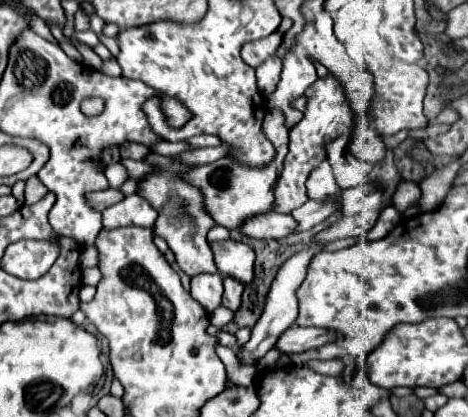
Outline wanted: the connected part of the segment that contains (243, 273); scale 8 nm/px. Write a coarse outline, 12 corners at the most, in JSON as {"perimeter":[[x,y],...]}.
{"perimeter":[[229,239],[211,243],[221,277],[253,281],[255,251]]}

